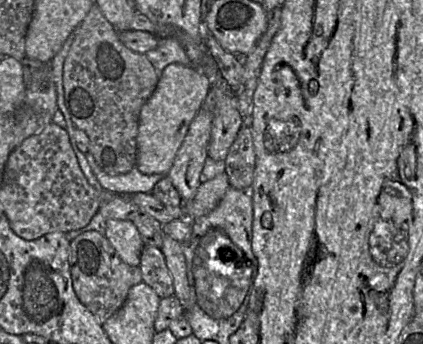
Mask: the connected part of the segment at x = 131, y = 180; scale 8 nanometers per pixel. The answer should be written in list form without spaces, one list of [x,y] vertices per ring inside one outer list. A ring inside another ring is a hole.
[[[87,152],[85,156],[101,187],[106,191],[116,194],[133,195],[136,193],[152,193],[157,182],[166,175],[146,175],[141,173],[136,167],[126,174],[110,175],[102,170],[92,154]]]

